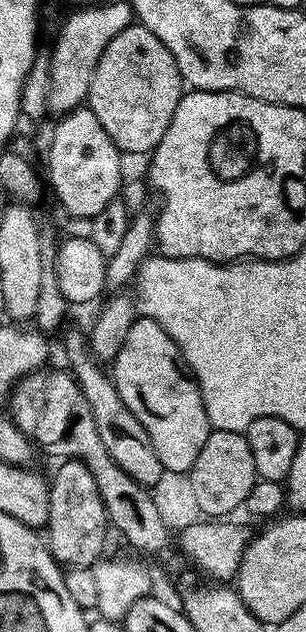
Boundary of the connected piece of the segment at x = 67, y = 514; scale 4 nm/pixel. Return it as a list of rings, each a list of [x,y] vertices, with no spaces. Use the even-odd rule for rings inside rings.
[[[66,460],[59,466],[62,467],[55,472],[54,478],[49,479],[50,507],[44,527],[49,552],[55,562],[63,567],[93,567],[94,563],[103,557],[102,549],[106,546],[106,530],[108,531],[106,505],[96,488],[92,472],[88,472],[83,462]]]

